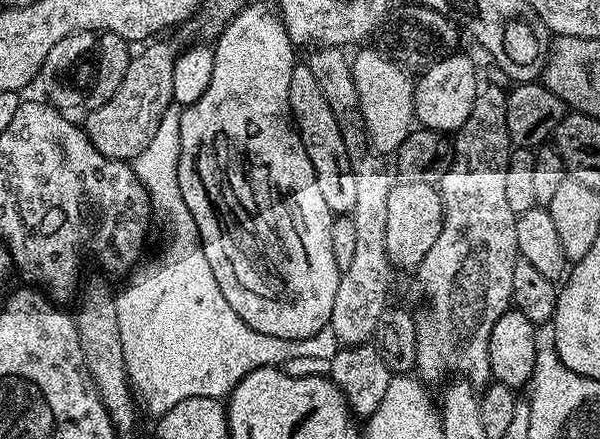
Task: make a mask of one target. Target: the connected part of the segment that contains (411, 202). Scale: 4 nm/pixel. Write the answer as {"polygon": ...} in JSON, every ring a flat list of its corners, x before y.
{"polygon":[[403,181,392,184,389,191,389,220,385,226,385,247,392,266,414,270,437,243,443,226,443,200,438,188,429,183]]}

